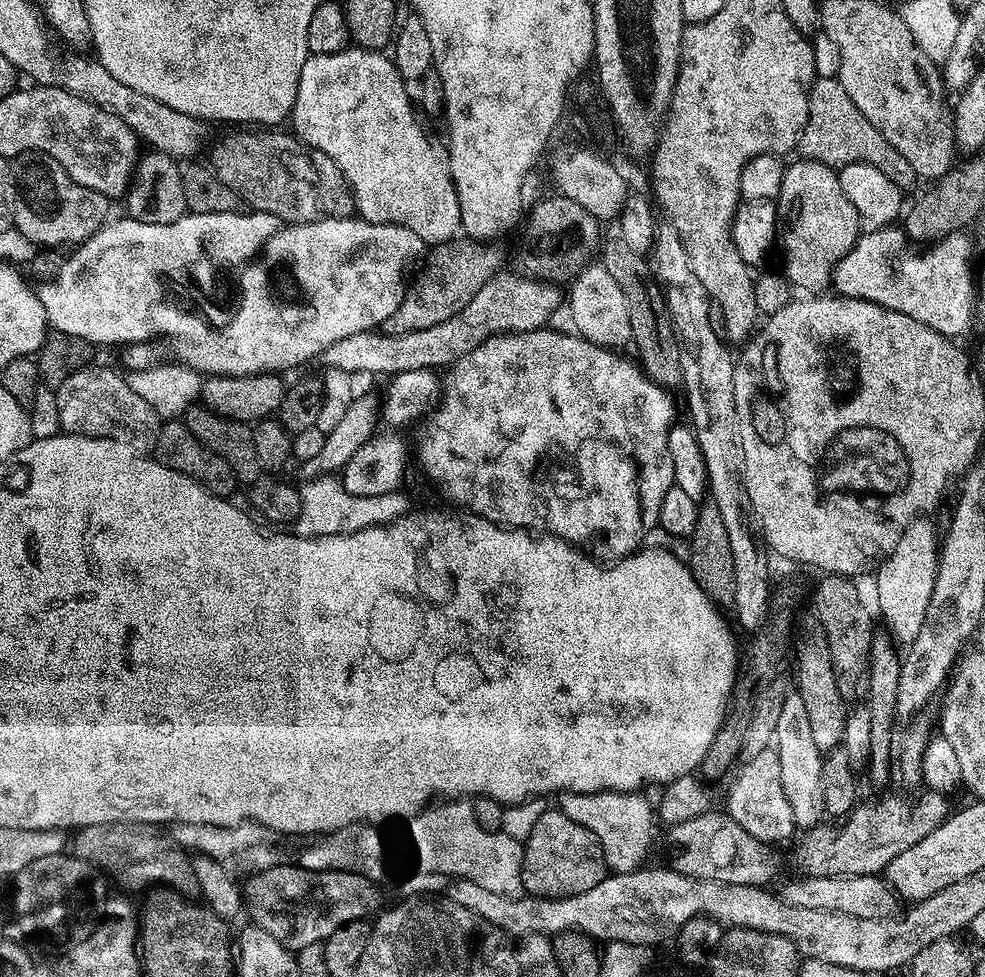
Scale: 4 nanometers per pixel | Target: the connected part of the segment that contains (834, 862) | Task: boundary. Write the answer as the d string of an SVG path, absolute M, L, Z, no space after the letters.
M931 790L921 793L913 804L900 796L884 796L869 804L860 802L843 822L824 822L807 829L801 835L804 837L795 841L793 862L801 868L804 876L880 876L890 862L902 854L902 850L910 850L910 846L922 842L926 834L934 831L950 815L949 797L945 793Z

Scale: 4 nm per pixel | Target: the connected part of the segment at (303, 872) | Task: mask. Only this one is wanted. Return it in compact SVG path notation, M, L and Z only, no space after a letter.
M281 862L247 877L242 895L255 927L266 930L284 948L298 950L302 946L323 944L346 922L365 919L376 904L376 888L372 884L375 883L369 877L357 872L311 872L299 863Z

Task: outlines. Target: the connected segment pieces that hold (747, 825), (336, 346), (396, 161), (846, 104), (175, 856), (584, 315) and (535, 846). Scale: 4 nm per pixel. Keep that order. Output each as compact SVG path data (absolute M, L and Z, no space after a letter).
M775 747L762 750L762 754L747 757L743 762L744 765L741 763L735 769L736 777L728 788L728 816L734 818L734 822L738 822L742 830L747 830L749 834L754 834L754 838L767 844L780 846L783 840L791 841L792 832L795 833L797 827L794 814L790 810L790 802L782 791L782 774Z
M497 274L490 282L486 282L486 286L482 286L482 290L478 290L478 294L474 294L474 299L462 310L458 310L458 314L454 314L454 318L446 318L446 322L438 322L438 326L430 326L427 330L414 330L410 334L398 334L393 336L392 333L383 330L373 330L370 332L359 332L358 334L349 334L346 338L338 338L338 342L334 342L329 348L323 349L322 361L325 369L338 368L349 374L357 374L356 372L369 372L372 376L384 376L383 378L391 378L398 375L399 372L406 370L422 370L423 368L431 368L433 370L443 369L445 366L451 366L456 363L458 358L462 358L466 354L470 354L470 350L474 350L474 346L478 346L482 342L486 342L491 336L502 336L505 332L532 332L535 328L543 328L549 323L548 319L555 314L556 311L561 311L562 308L562 292L559 292L557 285L552 282L545 282L535 278L529 278L527 275L519 274L520 276L504 276L505 274Z
M349 46L334 54L309 55L307 62L302 66L302 74L298 78L298 98L294 98L290 128L301 144L314 150L322 150L327 156L334 158L334 162L338 162L338 166L342 170L342 174L352 191L359 219L369 220L375 224L406 226L406 230L414 230L414 234L418 234L418 238L422 238L425 245L435 246L444 244L461 231L458 194L456 193L456 187L452 181L452 173L448 170L445 157L441 153L440 156L436 153L436 148L428 141L428 136L424 133L423 126L416 121L416 116L412 113L412 104L414 108L413 97L411 100L408 97L407 90L404 88L407 88L406 81L398 74L396 61L392 59L391 55L385 54L383 51Z
M839 79L813 80L808 101L808 121L798 145L799 155L803 159L829 164L837 170L847 164L869 164L882 170L882 174L886 174L886 178L890 178L890 182L894 182L902 190L908 190L912 183L917 183L918 177L910 162L906 162L906 158L902 158L902 154L898 154L898 150L894 150L894 146L890 146L890 142L886 142L886 138L882 138L882 134L878 134L874 126L870 126L866 114L862 114L858 106L854 106L854 101L850 99L850 94L846 94Z
M110 822L95 824L85 828L77 828L70 836L71 855L77 856L82 862L92 865L93 869L105 872L105 877L113 876L120 884L128 888L144 888L151 890L157 886L171 888L189 898L195 897L200 891L198 878L194 878L192 856L178 842L174 842L171 831L165 830L158 824L146 822Z
M600 262L589 263L587 268L583 268L576 275L576 279L571 281L569 292L566 292L566 312L572 315L571 327L575 329L584 339L592 344L597 344L600 348L611 348L613 350L623 349L623 344L626 345L631 341L630 315L629 307L626 306L625 295L622 294L621 287L617 282L614 282L610 276L608 269L604 268Z
M556 806L542 814L522 847L522 882L529 896L570 898L574 894L586 894L586 890L598 886L610 872L598 838L594 838L586 826L578 826L578 822L566 818Z

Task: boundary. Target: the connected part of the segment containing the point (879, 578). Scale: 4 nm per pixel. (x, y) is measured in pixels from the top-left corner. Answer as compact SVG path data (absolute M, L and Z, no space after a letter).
M917 518L906 526L898 546L875 569L876 604L884 615L884 624L897 645L907 646L918 638L926 618L926 606L934 594L936 566L938 563L938 532L928 518Z

